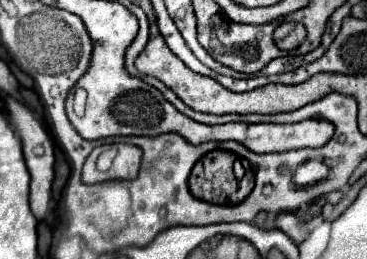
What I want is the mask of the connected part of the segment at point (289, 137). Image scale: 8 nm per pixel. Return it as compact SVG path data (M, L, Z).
M307 119L293 125L257 125L257 153L281 153L305 147L323 147L335 125L321 119Z

